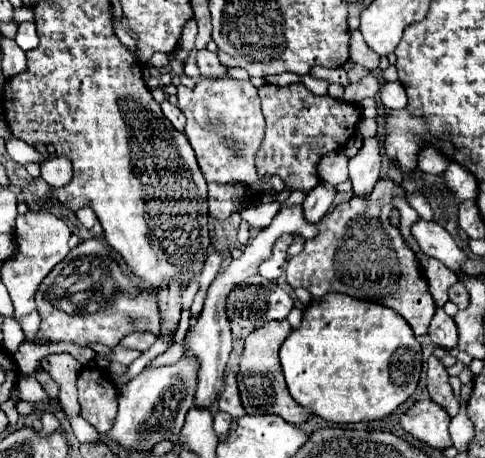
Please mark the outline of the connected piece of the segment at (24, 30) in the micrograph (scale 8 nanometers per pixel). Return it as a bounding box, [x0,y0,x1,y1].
[16,22,38,52]

